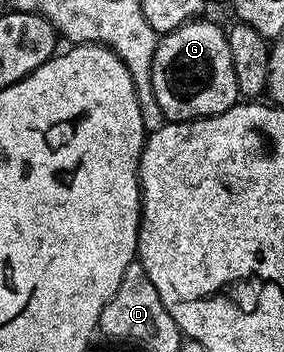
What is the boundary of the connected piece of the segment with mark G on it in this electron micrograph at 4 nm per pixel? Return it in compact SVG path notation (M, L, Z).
M205 19L188 20L183 26L164 33L157 41L155 58L151 62L151 86L155 90L155 102L159 102L166 121L201 120L204 116L223 114L238 103L239 95L234 67L231 66L226 29Z

